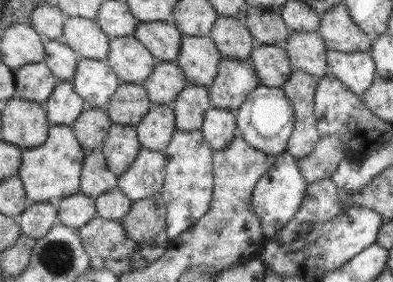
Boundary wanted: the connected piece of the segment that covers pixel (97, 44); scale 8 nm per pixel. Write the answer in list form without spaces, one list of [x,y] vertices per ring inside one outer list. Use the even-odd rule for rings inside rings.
[[[67,16],[64,36],[81,58],[108,60],[111,37],[96,20]]]

